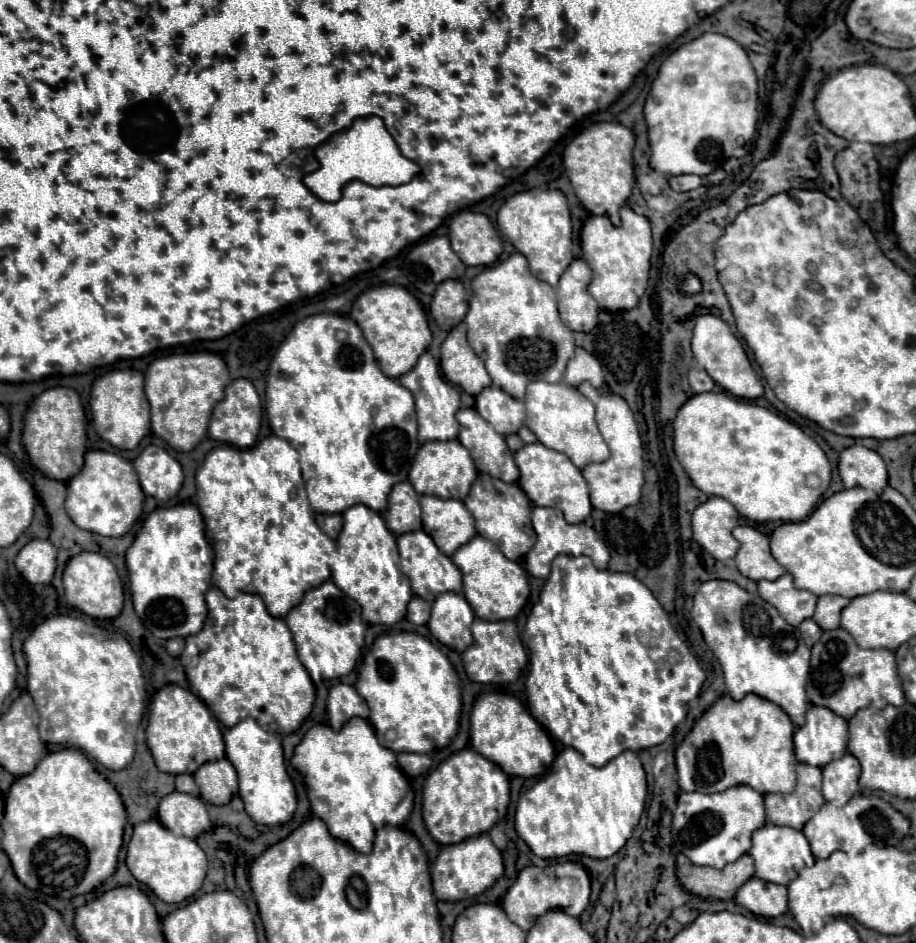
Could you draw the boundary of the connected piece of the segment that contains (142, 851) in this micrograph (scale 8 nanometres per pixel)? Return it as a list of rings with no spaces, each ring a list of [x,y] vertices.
[[[149,819],[133,827],[133,835],[127,845],[127,867],[133,877],[147,885],[159,899],[165,903],[181,903],[203,885],[207,857],[195,839],[173,835],[161,821]]]

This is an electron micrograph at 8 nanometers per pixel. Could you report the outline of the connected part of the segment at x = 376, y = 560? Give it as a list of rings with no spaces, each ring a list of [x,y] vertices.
[[[353,505],[343,513],[343,529],[337,537],[337,561],[331,565],[331,579],[361,605],[361,617],[367,623],[393,625],[401,621],[413,597],[409,577],[399,563],[397,537],[387,529],[383,517],[365,505]]]

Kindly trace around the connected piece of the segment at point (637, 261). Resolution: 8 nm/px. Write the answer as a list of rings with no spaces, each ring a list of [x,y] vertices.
[[[629,205],[621,207],[623,225],[615,227],[605,215],[591,215],[581,231],[581,249],[593,271],[589,293],[605,311],[633,309],[639,303],[649,279],[651,259],[651,227],[643,215],[637,215]]]

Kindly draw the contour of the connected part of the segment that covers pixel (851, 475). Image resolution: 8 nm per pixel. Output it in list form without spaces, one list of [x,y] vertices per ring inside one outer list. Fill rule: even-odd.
[[[853,445],[841,451],[839,455],[839,473],[843,479],[843,485],[847,489],[859,485],[865,489],[871,489],[875,493],[881,493],[887,485],[887,467],[879,453],[863,447]]]

